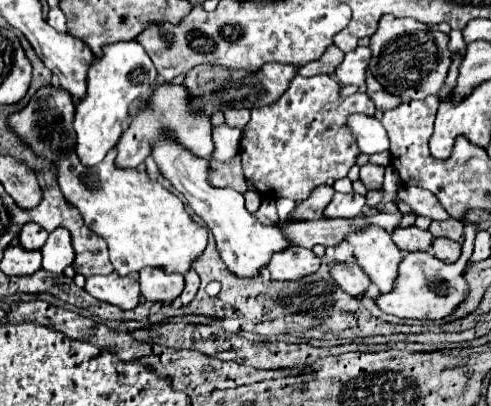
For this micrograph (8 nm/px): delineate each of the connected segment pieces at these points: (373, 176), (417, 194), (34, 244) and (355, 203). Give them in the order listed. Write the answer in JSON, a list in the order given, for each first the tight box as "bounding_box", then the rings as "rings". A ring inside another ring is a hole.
[{"bounding_box":[361,162,385,188],"rings":[[[367,162],[365,166],[361,166],[361,182],[365,184],[365,188],[381,188],[383,186],[383,174],[385,174],[385,166],[377,166]]]},{"bounding_box":[397,186,449,220],"rings":[[[401,186],[397,190],[397,198],[407,202],[415,214],[427,216],[431,220],[447,220],[449,218],[449,214],[441,208],[439,200],[429,190],[423,190],[417,186]]]},{"bounding_box":[19,222,47,250],"rings":[[[27,222],[19,232],[19,244],[27,250],[39,250],[47,240],[47,230],[35,222]]]},{"bounding_box":[325,192,365,218],"rings":[[[335,192],[333,200],[325,208],[325,214],[327,214],[327,218],[355,218],[365,204],[365,196],[361,196],[361,194]]]}]

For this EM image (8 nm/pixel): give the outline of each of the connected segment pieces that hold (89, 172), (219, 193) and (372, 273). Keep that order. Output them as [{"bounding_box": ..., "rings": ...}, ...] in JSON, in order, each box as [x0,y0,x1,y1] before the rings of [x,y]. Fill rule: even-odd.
[{"bounding_box":[7,86,207,276],"rings":[[[41,86],[39,92],[35,92],[31,96],[31,100],[17,112],[7,116],[7,124],[11,128],[11,132],[37,156],[45,158],[47,162],[51,162],[55,166],[57,172],[57,184],[61,194],[65,196],[65,200],[79,210],[81,218],[85,220],[85,224],[107,242],[109,248],[109,256],[111,256],[111,264],[113,268],[121,274],[127,276],[131,272],[139,272],[145,266],[159,266],[165,272],[179,272],[185,274],[191,268],[191,262],[205,250],[207,246],[207,230],[197,226],[183,202],[169,192],[167,188],[163,188],[157,180],[151,180],[147,176],[147,172],[139,172],[139,170],[131,170],[131,168],[119,168],[115,166],[115,154],[117,148],[111,148],[105,156],[103,162],[99,162],[93,168],[87,168],[79,162],[79,158],[75,156],[75,130],[73,130],[73,120],[75,120],[75,104],[73,98],[67,90],[57,88],[57,86]]]},{"bounding_box":[153,140,289,276],"rings":[[[161,140],[159,144],[155,144],[153,160],[157,162],[159,172],[173,184],[173,188],[177,188],[185,196],[193,212],[205,220],[207,228],[215,236],[217,250],[223,262],[237,276],[255,276],[269,262],[273,252],[289,248],[285,236],[277,230],[277,226],[265,226],[257,222],[253,214],[247,212],[245,200],[241,200],[243,194],[231,188],[217,188],[209,184],[211,180],[209,160],[191,156],[185,148],[179,148],[173,140]]]},{"bounding_box":[345,224,403,292],"rings":[[[369,224],[367,228],[347,234],[345,240],[353,246],[353,256],[371,282],[377,284],[381,292],[389,292],[403,256],[391,240],[391,234],[379,226]]]}]

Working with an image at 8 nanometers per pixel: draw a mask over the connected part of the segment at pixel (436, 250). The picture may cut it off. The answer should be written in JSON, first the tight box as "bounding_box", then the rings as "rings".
{"bounding_box":[431,238,461,262],"rings":[[[435,238],[431,244],[431,252],[443,262],[455,262],[461,254],[461,246],[449,238]]]}

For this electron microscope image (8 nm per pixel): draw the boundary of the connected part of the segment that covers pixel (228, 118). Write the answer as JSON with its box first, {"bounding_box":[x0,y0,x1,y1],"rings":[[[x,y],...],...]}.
{"bounding_box":[225,108,249,128],"rings":[[[241,108],[241,110],[227,110],[225,112],[225,122],[235,126],[235,128],[243,128],[249,120],[249,110]]]}

